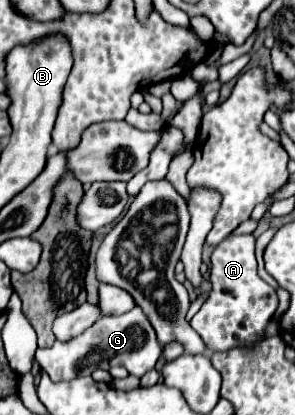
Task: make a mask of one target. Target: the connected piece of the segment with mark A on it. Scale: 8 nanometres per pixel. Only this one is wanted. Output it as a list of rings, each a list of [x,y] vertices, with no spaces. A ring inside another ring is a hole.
[[[229,235],[211,255],[211,293],[203,307],[193,315],[191,327],[207,345],[207,355],[231,351],[235,347],[249,349],[265,339],[265,329],[277,311],[277,295],[257,275],[255,261],[255,237],[253,235]]]

